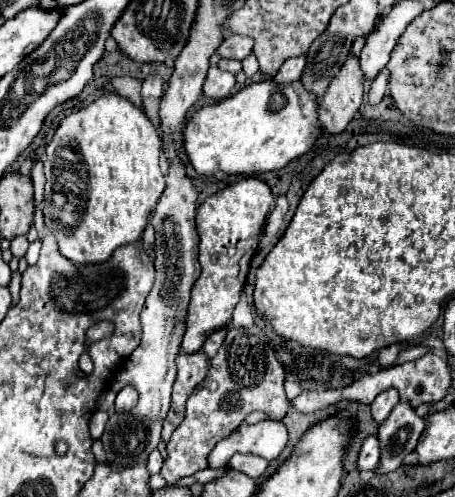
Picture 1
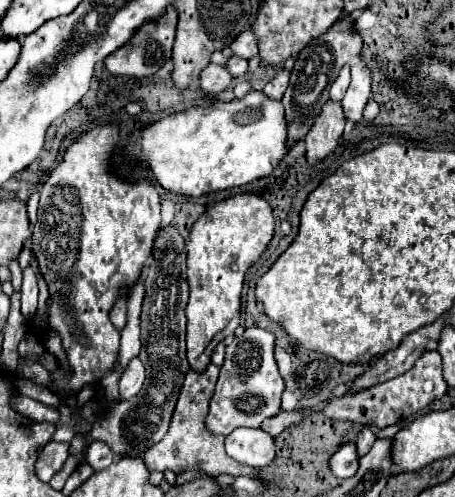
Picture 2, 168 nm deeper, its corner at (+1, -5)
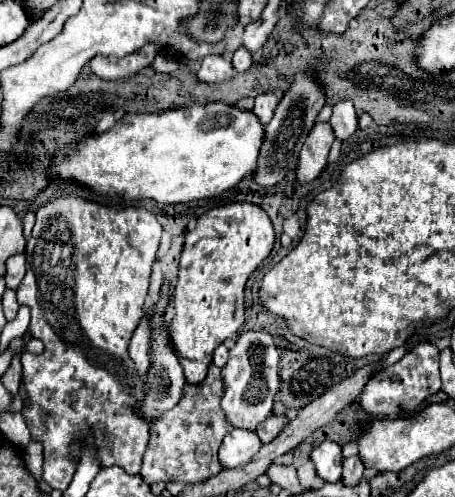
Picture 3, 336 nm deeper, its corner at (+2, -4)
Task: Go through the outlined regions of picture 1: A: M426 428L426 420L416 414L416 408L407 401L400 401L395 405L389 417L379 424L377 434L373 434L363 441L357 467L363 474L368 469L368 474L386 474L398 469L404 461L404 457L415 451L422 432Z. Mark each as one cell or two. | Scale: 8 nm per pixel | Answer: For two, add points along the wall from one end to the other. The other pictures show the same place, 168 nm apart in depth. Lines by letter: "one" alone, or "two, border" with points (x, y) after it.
A: two, border (376, 435), (381, 452), (374, 472)

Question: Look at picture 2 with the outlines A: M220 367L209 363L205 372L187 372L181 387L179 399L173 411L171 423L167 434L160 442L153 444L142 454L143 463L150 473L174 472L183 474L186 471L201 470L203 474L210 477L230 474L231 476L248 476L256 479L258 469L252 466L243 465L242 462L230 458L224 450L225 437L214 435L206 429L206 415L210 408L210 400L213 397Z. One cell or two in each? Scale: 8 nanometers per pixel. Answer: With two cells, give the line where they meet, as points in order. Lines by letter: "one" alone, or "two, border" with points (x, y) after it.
A: one

